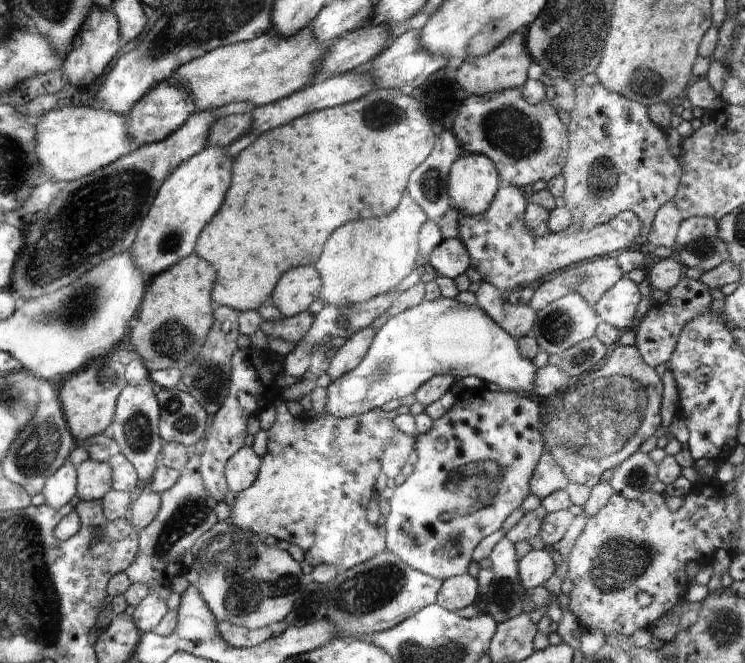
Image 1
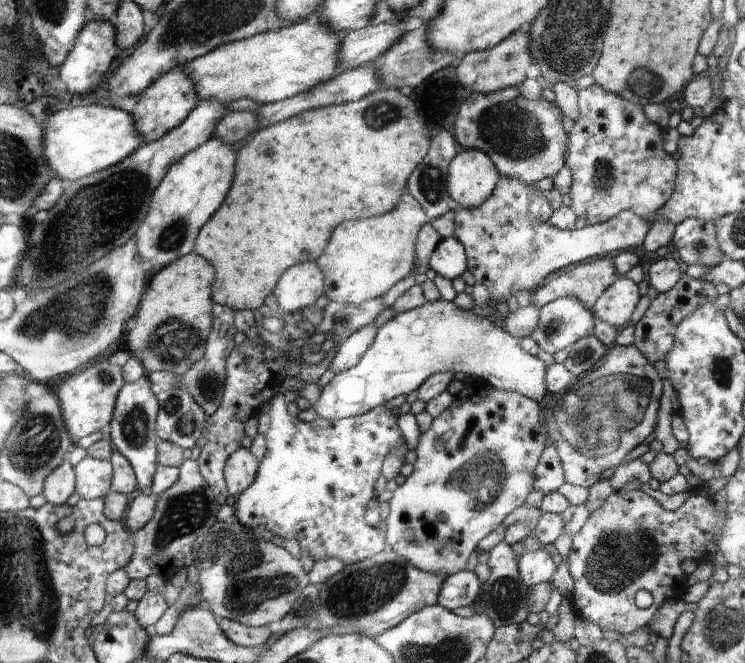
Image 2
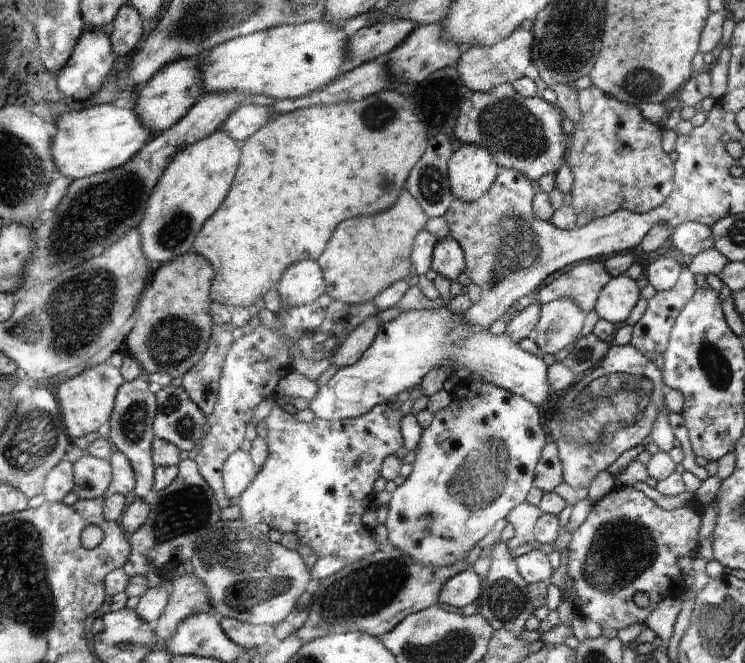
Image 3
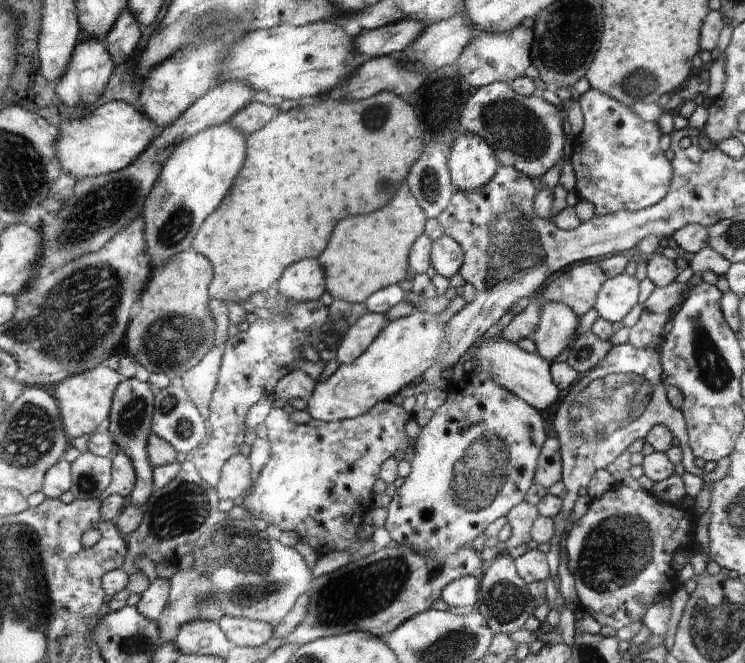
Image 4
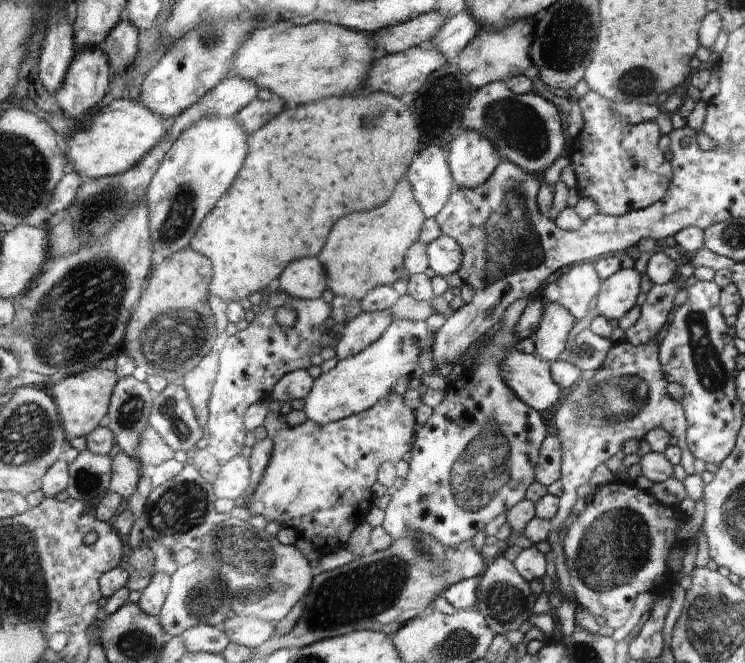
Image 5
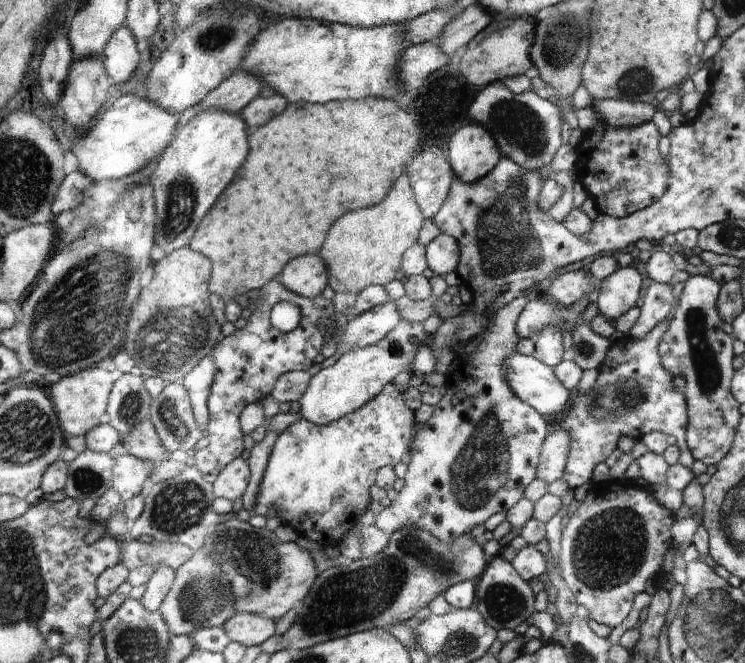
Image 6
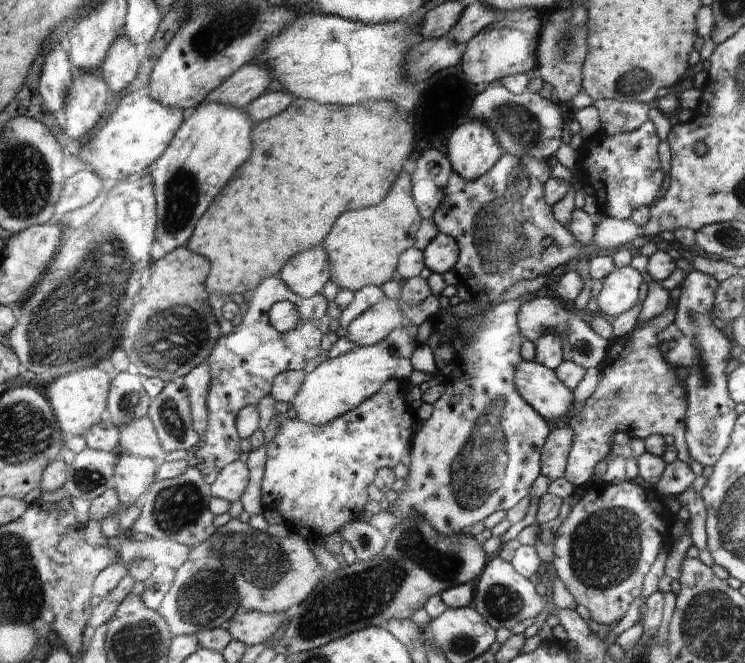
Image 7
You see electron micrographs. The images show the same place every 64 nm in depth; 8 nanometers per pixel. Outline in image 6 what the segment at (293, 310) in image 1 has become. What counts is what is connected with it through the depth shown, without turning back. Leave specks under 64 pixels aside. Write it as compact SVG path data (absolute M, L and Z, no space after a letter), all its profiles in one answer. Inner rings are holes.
M305 254L290 260L277 279L286 290L313 299L329 283L328 271L319 254Z

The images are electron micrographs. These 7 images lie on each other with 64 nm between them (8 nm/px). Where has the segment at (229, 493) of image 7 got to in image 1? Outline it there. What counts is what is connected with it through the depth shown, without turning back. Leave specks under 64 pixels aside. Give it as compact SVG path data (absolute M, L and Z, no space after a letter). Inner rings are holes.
M251 447L240 448L225 467L225 480L229 492L238 495L251 487L260 474L261 458Z

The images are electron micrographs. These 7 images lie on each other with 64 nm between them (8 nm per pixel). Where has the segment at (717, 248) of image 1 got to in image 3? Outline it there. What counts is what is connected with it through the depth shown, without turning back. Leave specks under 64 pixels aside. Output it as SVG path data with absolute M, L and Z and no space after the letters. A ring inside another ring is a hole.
M691 221L677 227L672 232L670 239L673 248L692 258L703 251L713 249L715 243L710 227Z

